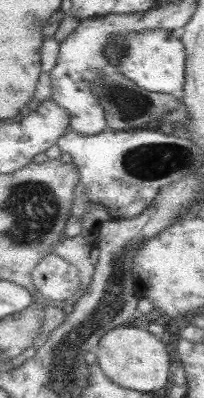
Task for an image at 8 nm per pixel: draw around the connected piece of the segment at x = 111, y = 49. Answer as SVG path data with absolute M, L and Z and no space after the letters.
M149 28L117 34L109 38L103 47L110 68L116 69L140 89L168 95L181 91L185 76L184 46L180 39L171 36L171 31Z

